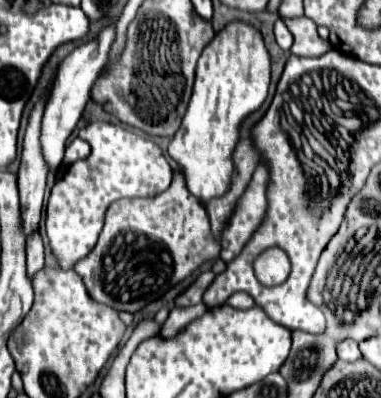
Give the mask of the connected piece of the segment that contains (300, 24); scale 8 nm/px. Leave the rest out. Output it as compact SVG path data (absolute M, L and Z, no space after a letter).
M305 16L301 18L285 18L283 20L295 42L291 46L291 54L297 56L321 56L331 50L329 42L321 42L317 34L317 24Z

